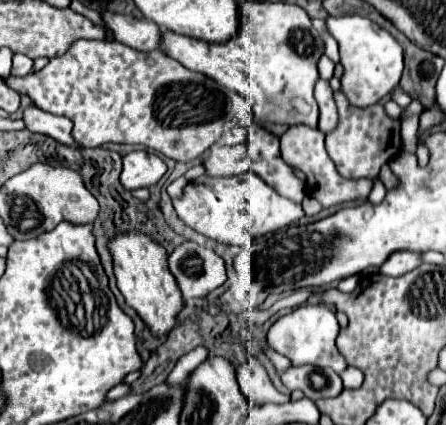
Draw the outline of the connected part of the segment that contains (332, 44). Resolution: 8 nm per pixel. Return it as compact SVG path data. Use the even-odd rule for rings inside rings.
M321 32L321 34L323 34L323 42L325 42L325 56L330 58L334 63L339 63L340 56L337 40L329 32Z

